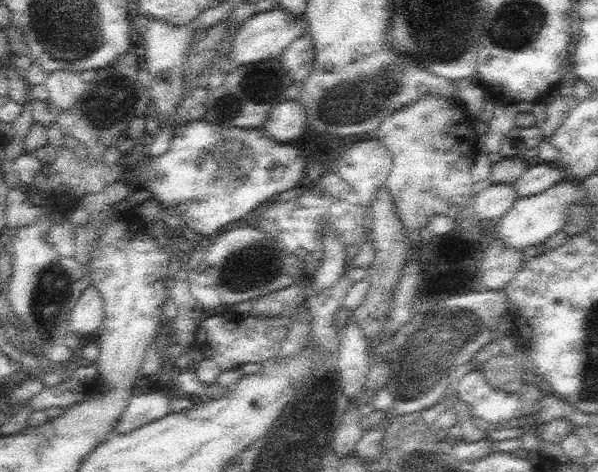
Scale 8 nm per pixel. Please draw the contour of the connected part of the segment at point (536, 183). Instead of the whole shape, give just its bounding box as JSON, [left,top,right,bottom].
[514,163,568,199]

